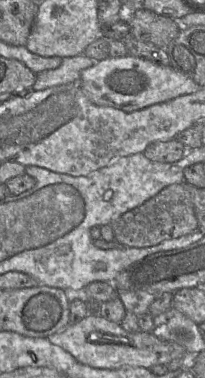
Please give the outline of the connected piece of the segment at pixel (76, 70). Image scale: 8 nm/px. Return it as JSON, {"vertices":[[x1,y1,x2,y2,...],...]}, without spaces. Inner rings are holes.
{"vertices":[[83,54,65,57,56,69,38,74,32,90,41,91,58,85,79,82,81,72,95,65,96,62,98,61]]}

